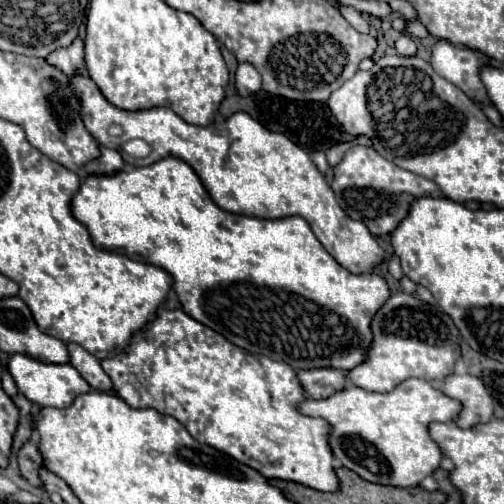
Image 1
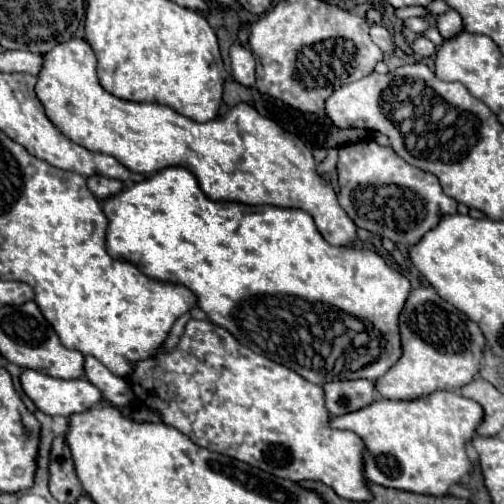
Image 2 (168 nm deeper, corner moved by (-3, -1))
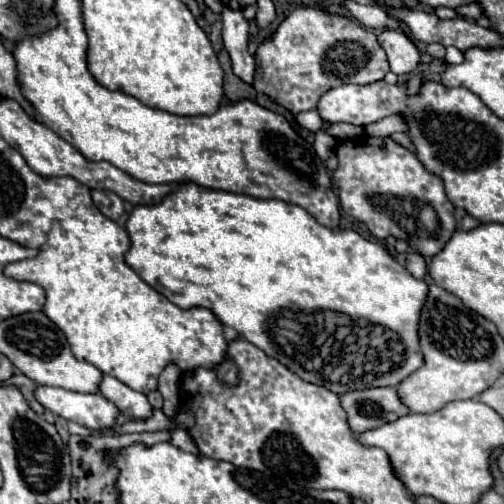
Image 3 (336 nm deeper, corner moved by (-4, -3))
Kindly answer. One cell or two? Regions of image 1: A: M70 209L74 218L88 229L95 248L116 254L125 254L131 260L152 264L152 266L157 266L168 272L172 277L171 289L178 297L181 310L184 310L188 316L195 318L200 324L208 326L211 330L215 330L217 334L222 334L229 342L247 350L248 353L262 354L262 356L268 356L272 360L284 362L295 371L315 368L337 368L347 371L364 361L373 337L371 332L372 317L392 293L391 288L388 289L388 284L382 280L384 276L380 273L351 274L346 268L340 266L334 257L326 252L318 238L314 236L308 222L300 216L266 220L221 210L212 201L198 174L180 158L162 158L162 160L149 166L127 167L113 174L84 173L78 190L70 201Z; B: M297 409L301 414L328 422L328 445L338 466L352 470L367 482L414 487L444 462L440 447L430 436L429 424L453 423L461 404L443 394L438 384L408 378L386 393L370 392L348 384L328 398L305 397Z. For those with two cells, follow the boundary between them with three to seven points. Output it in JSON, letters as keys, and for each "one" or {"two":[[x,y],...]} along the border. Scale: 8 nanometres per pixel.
{"A":"one","B":"one"}

